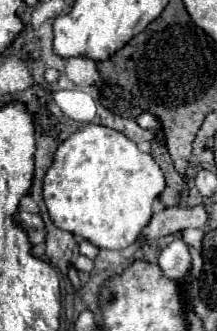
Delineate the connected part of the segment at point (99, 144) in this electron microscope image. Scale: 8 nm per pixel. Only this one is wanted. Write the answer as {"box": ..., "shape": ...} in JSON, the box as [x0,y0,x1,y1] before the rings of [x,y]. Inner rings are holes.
{"box":[43,124,165,250],"shape":[[[87,124],[71,134],[55,152],[55,160],[45,174],[43,196],[53,224],[65,232],[83,236],[97,248],[107,250],[123,250],[131,246],[141,230],[149,224],[153,216],[153,202],[161,196],[165,188],[165,174],[151,154],[143,154],[137,150],[135,142],[123,136],[117,130]]]}

